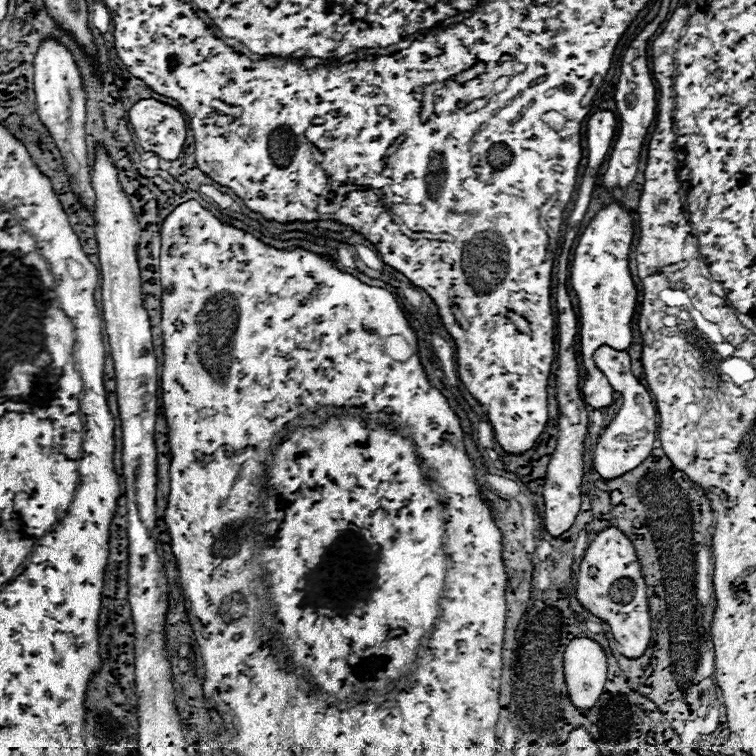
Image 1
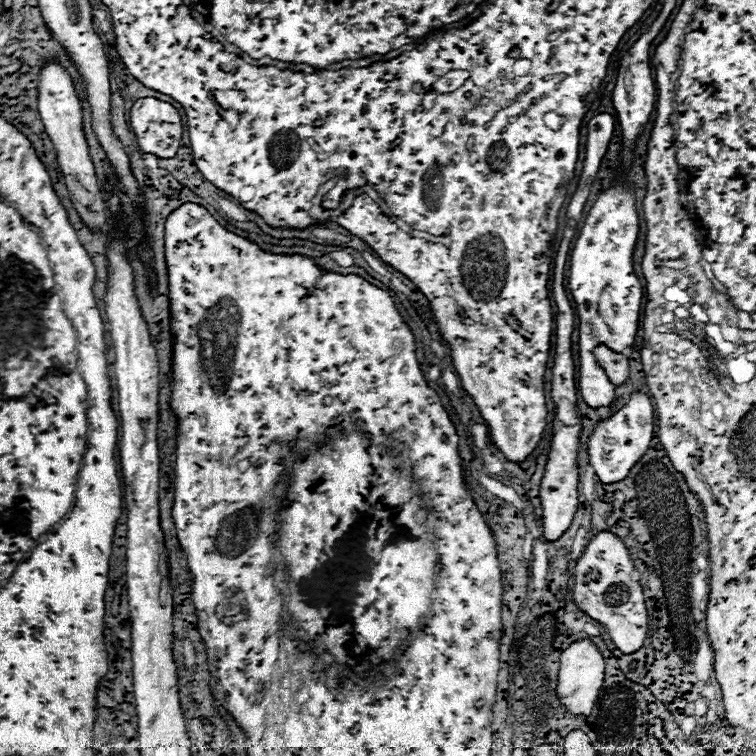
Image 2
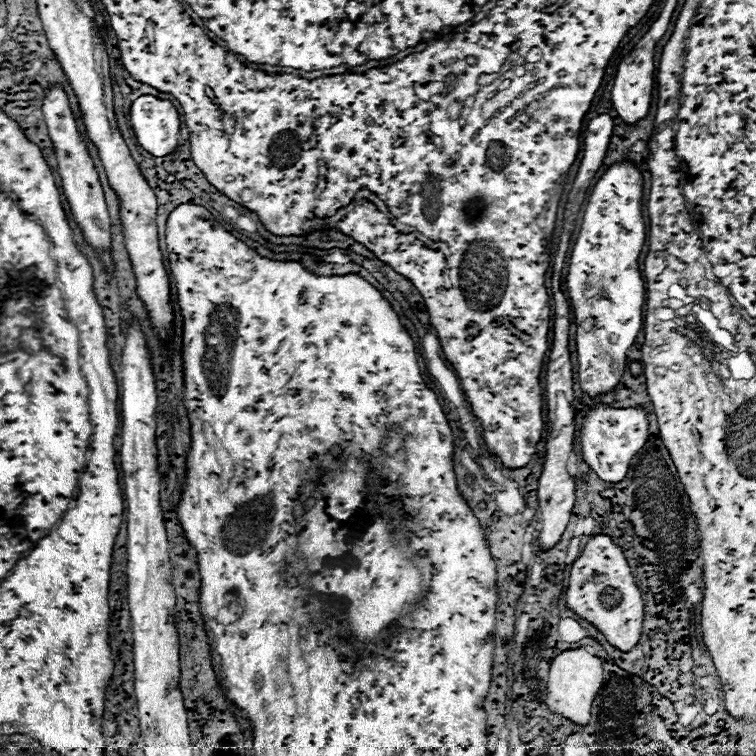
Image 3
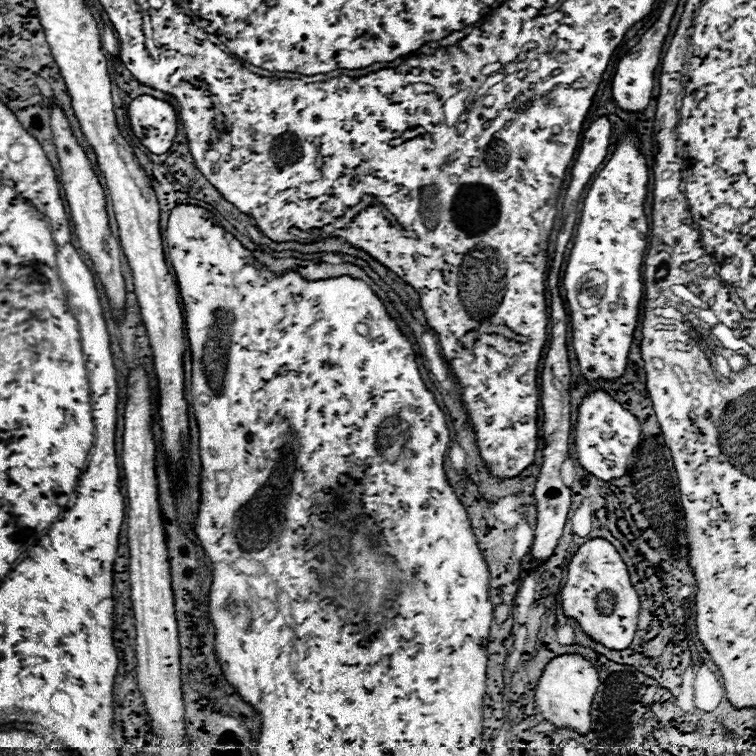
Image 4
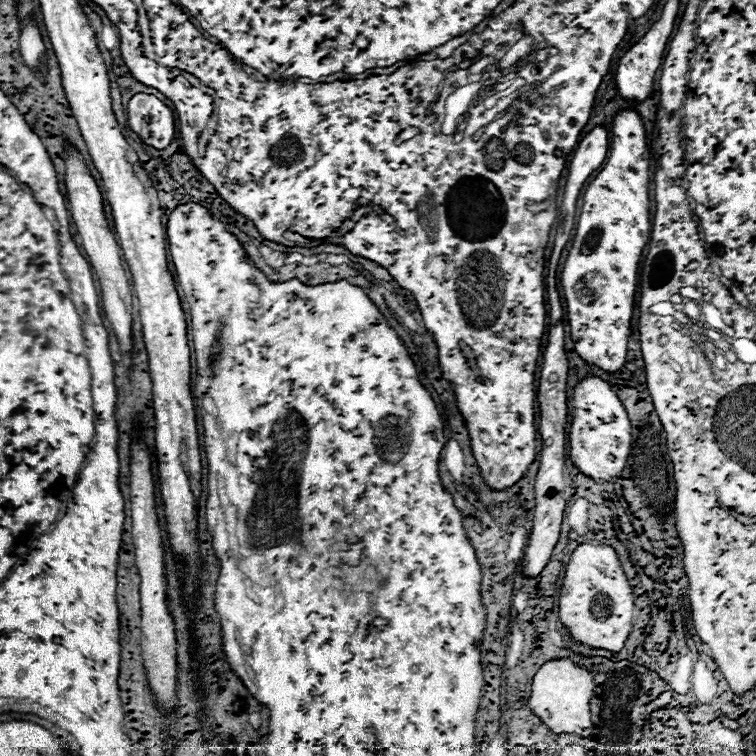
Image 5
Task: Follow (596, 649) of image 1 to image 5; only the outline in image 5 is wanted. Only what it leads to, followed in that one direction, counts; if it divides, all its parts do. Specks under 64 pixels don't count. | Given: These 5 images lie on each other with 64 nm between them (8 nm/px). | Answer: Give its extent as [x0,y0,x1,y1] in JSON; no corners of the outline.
[528,658,594,738]

